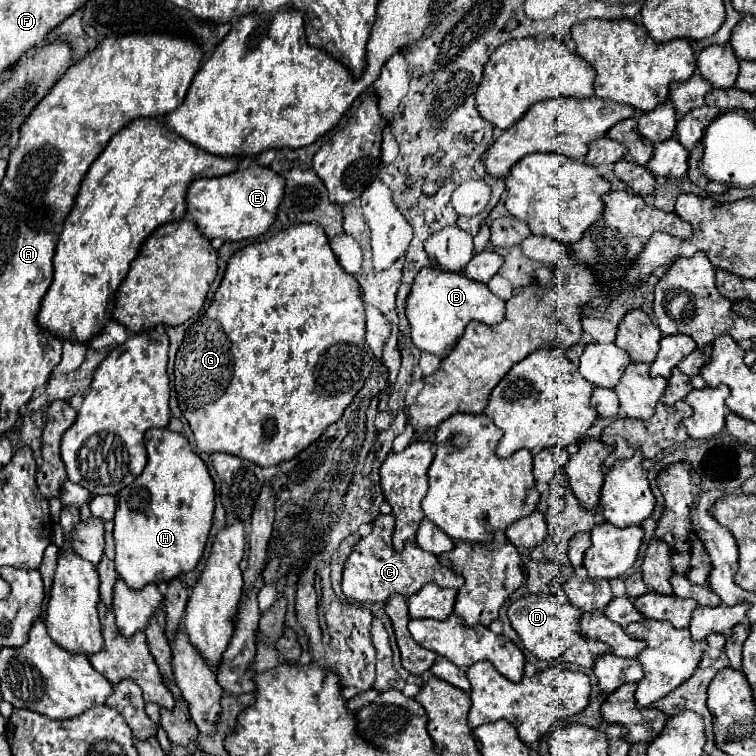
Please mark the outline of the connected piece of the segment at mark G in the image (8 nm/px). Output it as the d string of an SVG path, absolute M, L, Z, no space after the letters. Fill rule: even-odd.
M298 224L298 226L278 232L270 240L250 244L250 246L238 250L228 260L228 268L224 272L220 288L214 294L212 306L186 330L184 342L178 350L176 362L174 362L174 388L176 388L178 404L194 432L198 452L206 452L206 454L226 452L226 454L238 456L242 460L250 460L262 468L270 468L270 466L276 466L280 462L286 462L286 460L298 456L298 452L302 452L306 446L310 446L314 440L318 440L318 436L322 436L322 432L342 416L342 412L350 406L350 400L354 400L354 396L358 394L358 390L362 388L362 384L366 382L366 378L372 370L374 354L372 354L370 346L366 344L364 320L366 320L364 302L358 296L358 282L338 264L332 248L328 244L328 238L322 232L322 226Z

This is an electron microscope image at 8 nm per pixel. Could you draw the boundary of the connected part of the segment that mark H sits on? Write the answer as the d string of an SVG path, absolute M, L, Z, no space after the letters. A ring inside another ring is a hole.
M152 428L144 434L148 450L148 464L130 486L118 494L118 506L114 516L114 542L116 542L116 572L134 590L146 584L160 584L178 578L184 572L192 572L204 556L208 534L214 518L214 482L200 460L192 452L192 446L182 434L170 432L168 428Z

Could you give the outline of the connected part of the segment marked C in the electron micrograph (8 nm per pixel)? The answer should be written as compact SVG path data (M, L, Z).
M380 514L374 520L374 530L370 536L362 538L352 554L348 556L344 564L344 576L342 576L342 592L346 598L352 598L356 602L388 602L392 594L412 596L418 592L424 584L434 582L440 588L460 588L462 576L454 574L450 568L442 566L436 556L446 554L454 550L454 542L430 520L422 520L416 542L426 550L422 550L416 542L406 542L402 552L394 552L392 548L392 534L394 534L394 516L392 514Z

